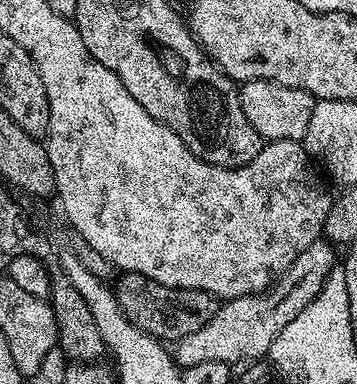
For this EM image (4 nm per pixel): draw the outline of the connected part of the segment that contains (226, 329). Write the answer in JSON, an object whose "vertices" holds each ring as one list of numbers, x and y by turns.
{"vertices":[[318,239,307,247,295,259,295,263,269,286,263,293,252,293,246,297,231,297,224,303,218,304,215,315,211,320,203,323,199,331,187,335,182,341,176,342,175,360,178,366,194,365,195,363,207,363,208,361,236,361,245,360,245,363,253,363,264,358,269,352,271,343,319,295,323,289,323,283,327,283,327,275,338,264,339,253,328,240]]}

